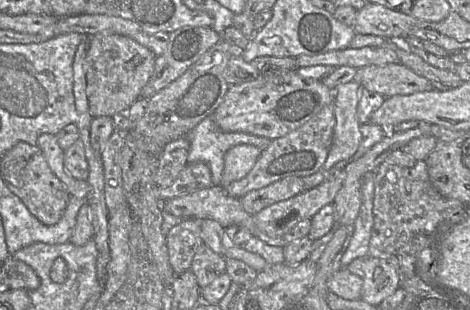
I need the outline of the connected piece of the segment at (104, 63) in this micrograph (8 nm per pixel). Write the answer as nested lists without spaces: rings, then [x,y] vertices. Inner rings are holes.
[[[99,33],[88,36],[89,48],[85,58],[86,93],[89,110],[93,118],[108,116],[115,117],[126,113],[127,110],[141,98],[141,91],[149,82],[157,56],[137,41],[119,34]]]

